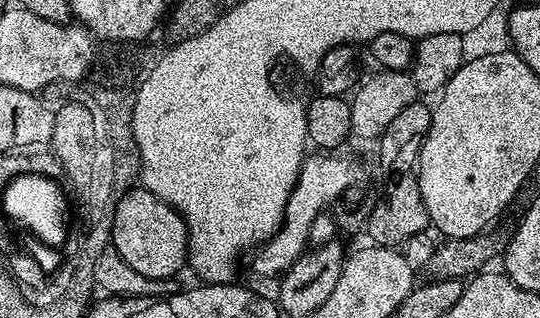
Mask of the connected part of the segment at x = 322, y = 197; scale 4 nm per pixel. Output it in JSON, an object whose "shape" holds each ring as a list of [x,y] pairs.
{"shape":[[[312,152],[305,157],[284,209],[284,221],[280,223],[279,230],[251,255],[254,273],[283,275],[294,264],[294,260],[298,260],[305,253],[314,218],[325,213],[329,209],[328,205],[356,178],[355,164],[342,155],[340,152]]]}

